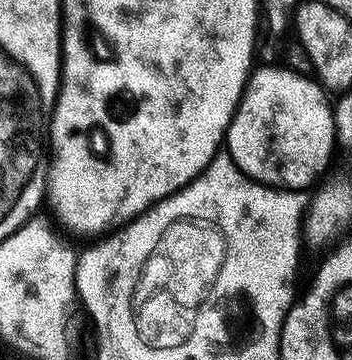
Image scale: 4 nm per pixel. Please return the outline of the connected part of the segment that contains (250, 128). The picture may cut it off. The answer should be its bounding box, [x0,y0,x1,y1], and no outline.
[225,67,336,190]

